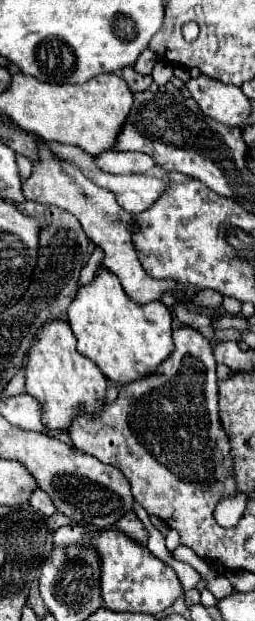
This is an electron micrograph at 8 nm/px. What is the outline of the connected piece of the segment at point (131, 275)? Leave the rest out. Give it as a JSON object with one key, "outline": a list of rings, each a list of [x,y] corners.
{"outline":[[[39,145],[39,157],[41,157],[41,163],[37,167],[33,167],[31,177],[23,183],[23,197],[27,201],[57,205],[57,207],[73,213],[79,219],[87,237],[105,251],[105,259],[103,259],[101,267],[109,269],[111,273],[115,273],[119,277],[125,293],[133,301],[137,301],[137,303],[157,301],[161,293],[171,291],[171,289],[179,289],[179,285],[171,279],[147,277],[147,273],[143,271],[143,267],[137,259],[133,243],[131,243],[129,229],[133,223],[133,215],[117,205],[111,191],[105,191],[105,189],[93,185],[87,177],[81,175],[81,171],[75,165],[53,157],[45,145]]]}

